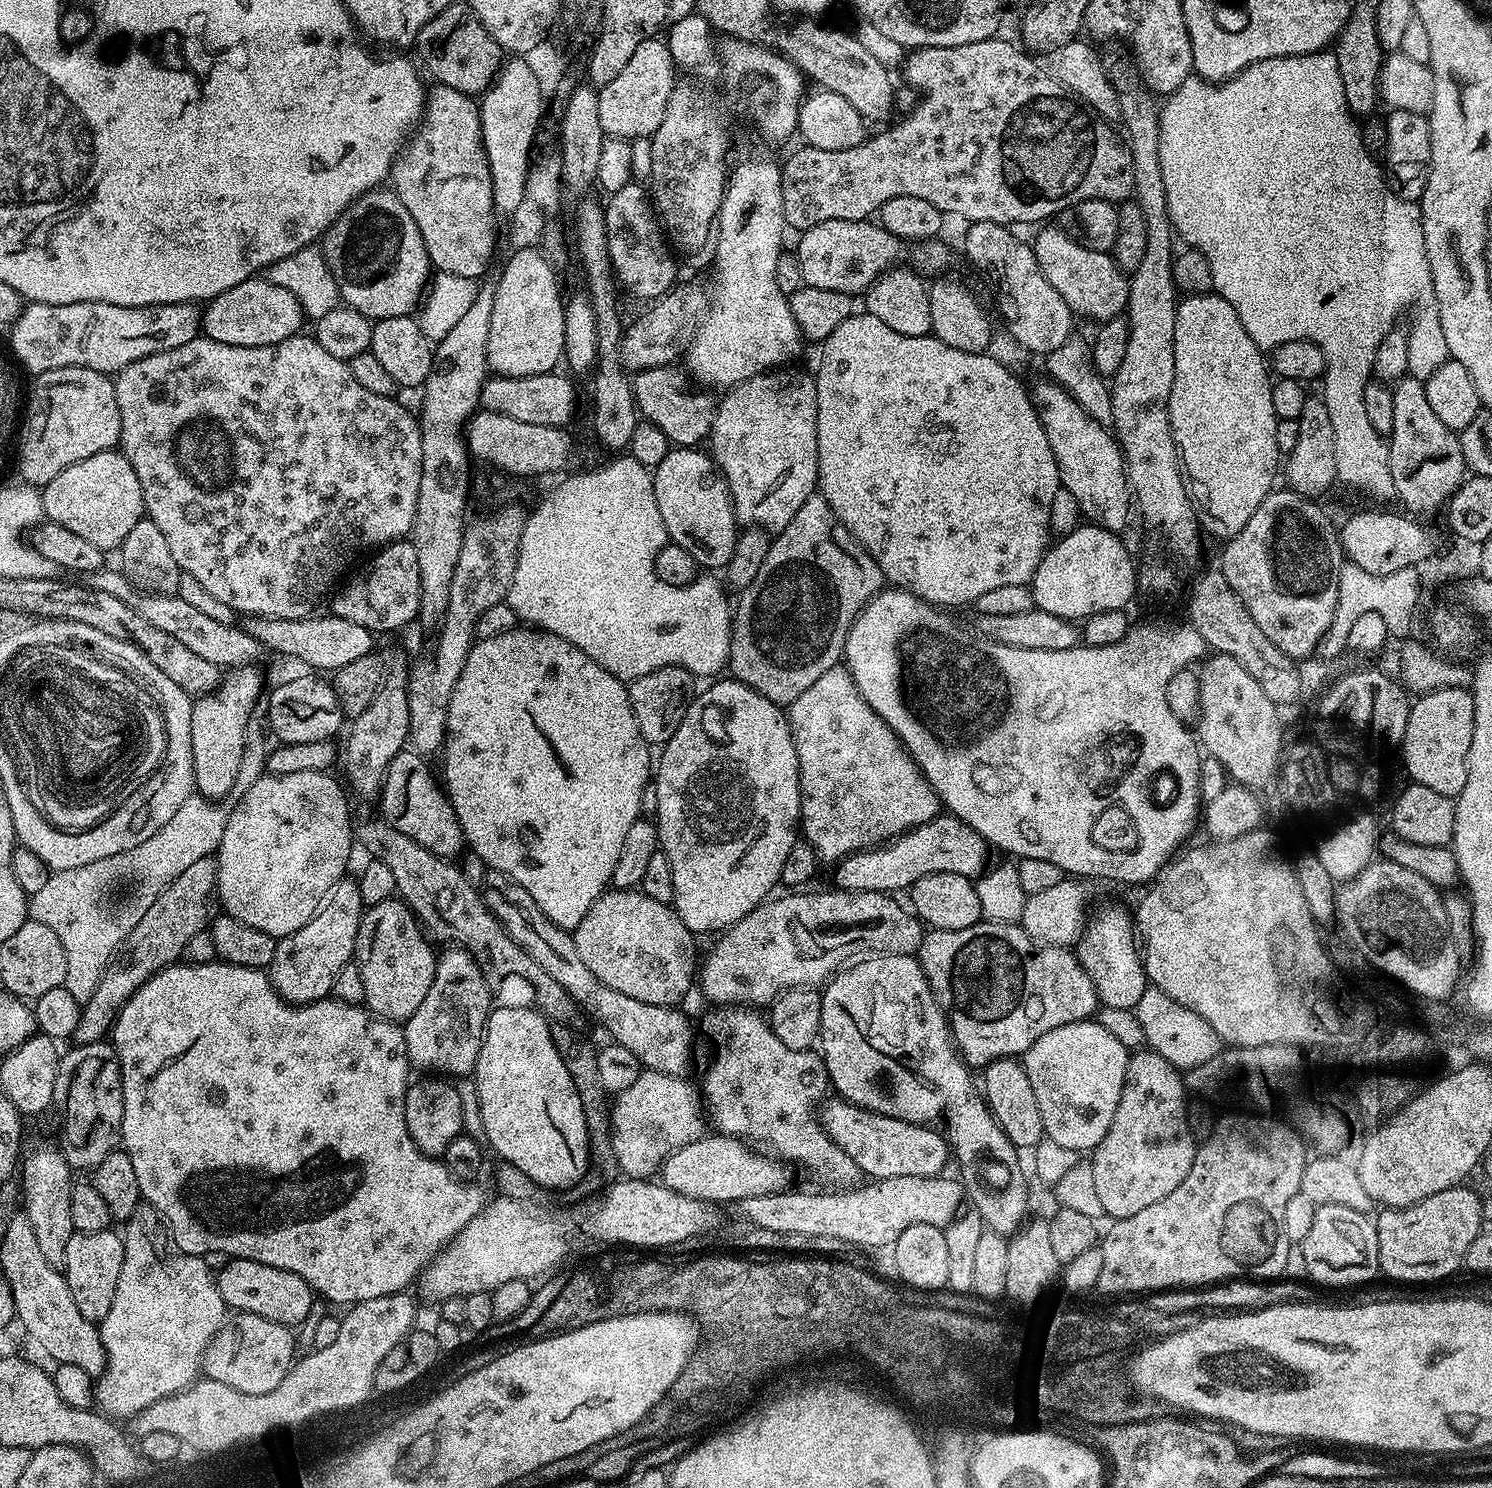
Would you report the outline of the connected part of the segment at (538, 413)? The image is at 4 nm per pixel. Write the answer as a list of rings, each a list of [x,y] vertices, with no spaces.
[[[553,370],[534,374],[533,376],[497,376],[485,380],[480,395],[481,405],[489,412],[497,412],[506,418],[518,418],[518,422],[530,422],[530,426],[554,426],[564,428],[572,420],[576,412],[576,392],[572,389],[573,381],[567,375],[559,376],[559,371]]]

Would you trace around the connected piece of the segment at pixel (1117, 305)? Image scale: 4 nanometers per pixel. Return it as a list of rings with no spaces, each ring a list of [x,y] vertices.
[[[1041,227],[1035,233],[1031,241],[1034,257],[1037,259],[1038,266],[1041,267],[1042,274],[1045,275],[1047,282],[1058,290],[1066,305],[1077,317],[1085,316],[1088,320],[1103,322],[1112,320],[1116,316],[1124,316],[1128,307],[1128,281],[1129,277],[1116,265],[1115,259],[1107,252],[1098,250],[1086,250],[1086,246],[1079,244],[1077,240],[1063,227],[1044,228]]]

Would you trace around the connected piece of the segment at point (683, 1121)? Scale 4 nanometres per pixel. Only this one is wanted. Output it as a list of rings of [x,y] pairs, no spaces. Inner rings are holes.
[[[644,1070],[638,1082],[633,1082],[611,1101],[612,1153],[617,1169],[625,1177],[651,1177],[666,1157],[705,1135],[706,1116],[702,1111],[702,1097],[686,1081],[684,1076],[667,1076]]]

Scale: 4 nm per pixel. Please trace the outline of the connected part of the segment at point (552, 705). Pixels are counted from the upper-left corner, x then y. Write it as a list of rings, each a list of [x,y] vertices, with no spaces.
[[[517,626],[512,632],[498,634],[498,638],[476,640],[466,658],[466,666],[462,666],[462,674],[454,686],[448,703],[448,727],[442,749],[442,757],[444,756],[442,784],[452,809],[456,811],[456,820],[460,823],[467,847],[469,849],[472,847],[476,851],[477,858],[493,868],[491,870],[493,873],[522,886],[522,890],[526,890],[530,898],[534,898],[538,910],[542,910],[542,914],[546,914],[550,922],[565,930],[574,930],[578,922],[586,918],[586,910],[590,910],[592,903],[604,895],[611,885],[615,863],[618,862],[626,834],[641,815],[640,803],[645,788],[650,784],[648,752],[650,746],[638,730],[638,722],[632,712],[632,704],[628,700],[625,681],[619,680],[617,676],[598,666],[598,662],[582,654],[582,650],[578,650],[570,642],[531,626]]]

